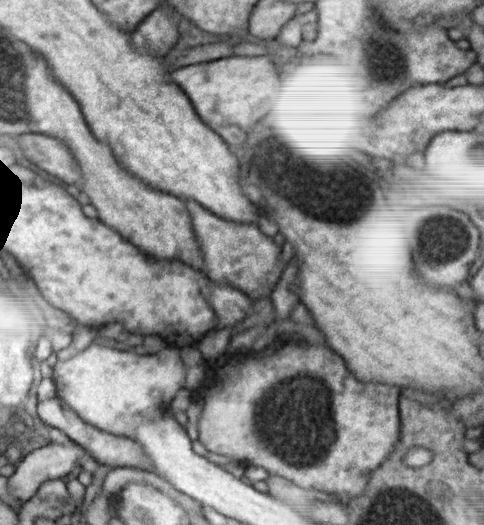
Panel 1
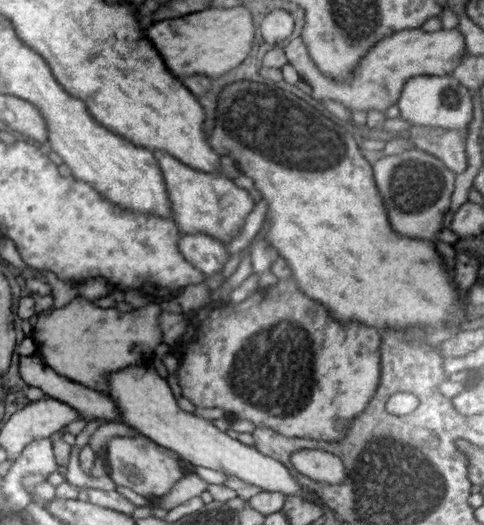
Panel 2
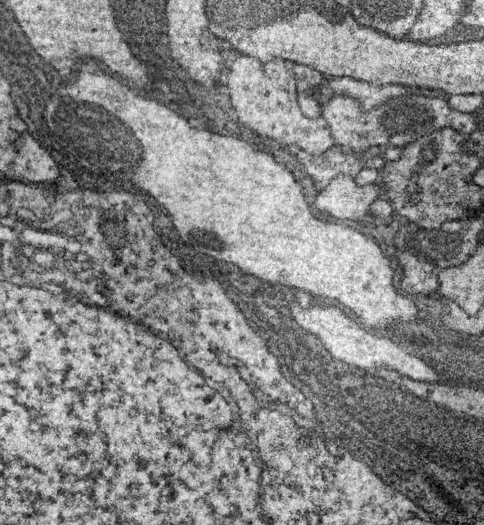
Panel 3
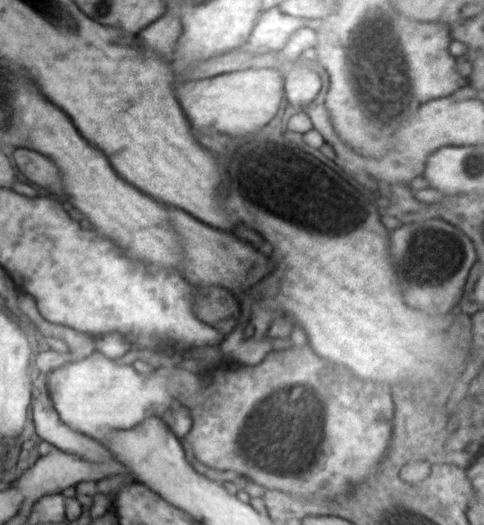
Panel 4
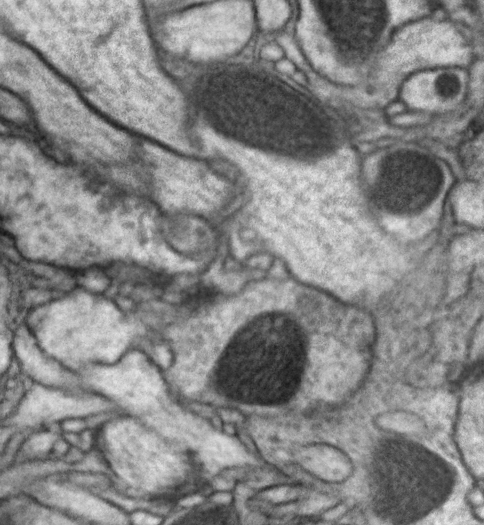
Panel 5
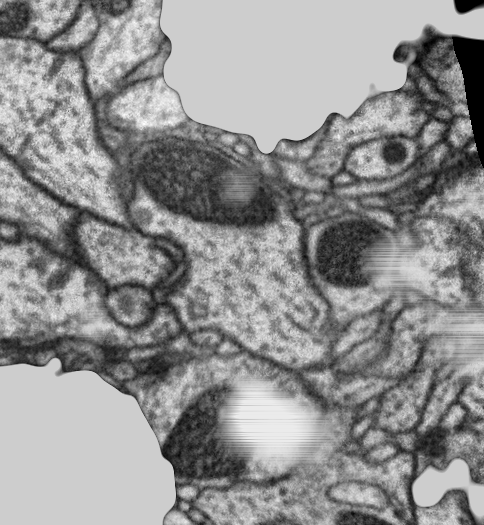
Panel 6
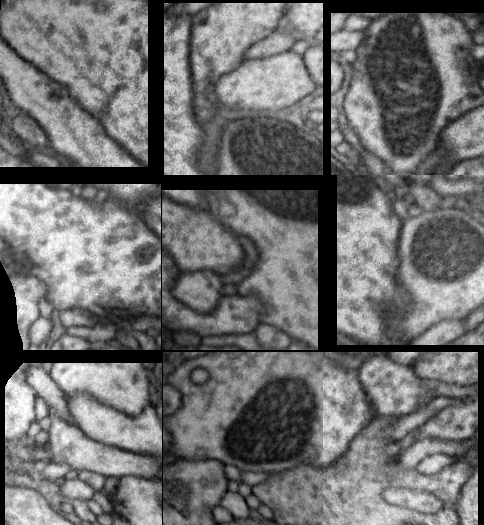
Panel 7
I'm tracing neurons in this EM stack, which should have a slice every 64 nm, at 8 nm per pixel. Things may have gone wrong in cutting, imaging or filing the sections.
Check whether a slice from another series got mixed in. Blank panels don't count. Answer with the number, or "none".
3

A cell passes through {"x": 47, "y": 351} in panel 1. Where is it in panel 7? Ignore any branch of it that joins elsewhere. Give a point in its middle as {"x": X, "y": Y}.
{"x": 70, "y": 345}

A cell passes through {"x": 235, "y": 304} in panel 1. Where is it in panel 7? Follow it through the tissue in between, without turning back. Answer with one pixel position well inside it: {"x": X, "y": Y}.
{"x": 200, "y": 291}

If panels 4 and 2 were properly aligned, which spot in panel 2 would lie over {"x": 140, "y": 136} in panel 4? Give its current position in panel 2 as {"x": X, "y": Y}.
{"x": 115, "y": 77}

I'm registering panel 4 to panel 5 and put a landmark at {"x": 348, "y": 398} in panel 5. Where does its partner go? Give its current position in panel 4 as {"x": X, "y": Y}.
{"x": 363, "y": 472}

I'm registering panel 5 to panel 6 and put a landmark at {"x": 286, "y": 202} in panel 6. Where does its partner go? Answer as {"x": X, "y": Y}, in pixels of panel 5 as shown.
{"x": 340, "y": 130}

